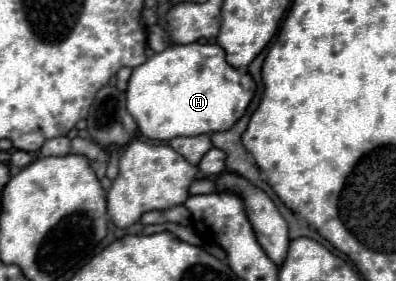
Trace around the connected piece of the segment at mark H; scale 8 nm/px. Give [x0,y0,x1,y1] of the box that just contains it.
[126,44,256,142]

